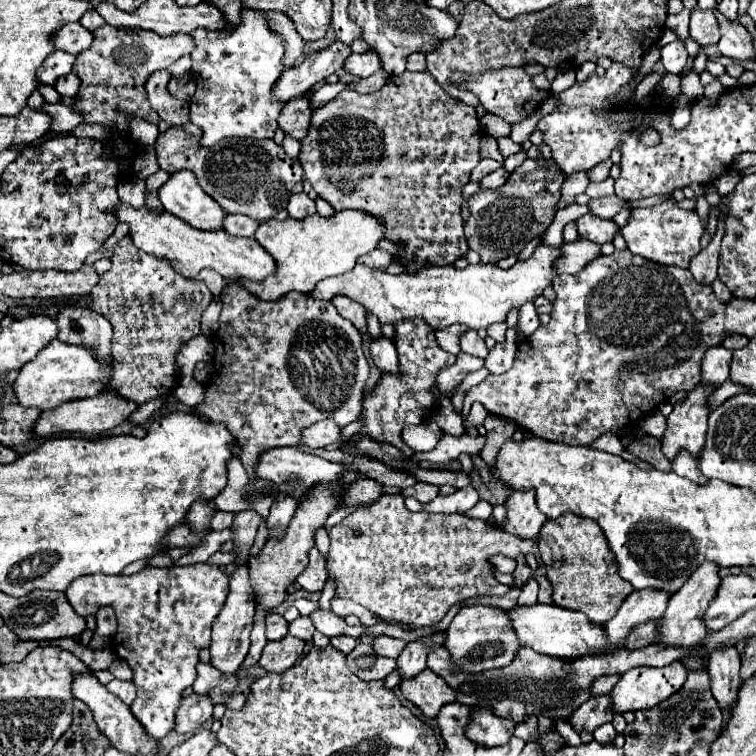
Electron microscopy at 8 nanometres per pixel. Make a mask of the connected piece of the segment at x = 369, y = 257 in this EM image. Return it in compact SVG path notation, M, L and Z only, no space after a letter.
M373 249L371 253L357 257L357 261L363 263L363 265L367 265L367 267L387 267L391 263L391 255L387 251Z

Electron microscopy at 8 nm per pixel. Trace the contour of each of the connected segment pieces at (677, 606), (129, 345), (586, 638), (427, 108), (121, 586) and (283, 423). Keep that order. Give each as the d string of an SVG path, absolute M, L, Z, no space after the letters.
M713 563L699 565L699 569L693 571L693 575L685 581L685 585L679 589L679 593L671 595L669 607L667 607L665 615L663 615L663 619L659 621L657 643L677 645L677 647L683 647L685 651L691 651L705 639L707 629L705 629L705 623L703 623L703 615L705 615L711 599L715 597L715 593L717 593L717 589L721 585L719 569L721 569L721 565L713 565Z
M125 237L113 251L111 257L113 267L101 275L101 281L97 287L91 291L93 303L91 309L107 317L113 325L113 357L115 357L115 379L113 387L117 393L123 397L135 401L135 403L145 403L149 399L167 395L175 389L177 385L177 365L175 357L183 349L183 345L197 337L199 331L199 321L203 311L209 307L213 301L213 295L205 287L205 283L195 283L185 279L183 275L175 273L173 267L165 259L159 257L147 257L145 251L135 249L131 237Z
M533 605L533 607L517 607L511 609L513 627L517 629L517 637L523 647L531 647L537 653L553 655L553 657L581 657L581 655L597 655L597 649L605 649L605 629L603 625L591 623L579 611L567 611L557 605Z
M405 71L401 77L389 77L385 87L371 93L371 95L359 95L357 91L345 89L331 103L313 111L311 129L305 137L305 141L301 143L299 161L301 161L301 167L305 171L305 179L313 185L317 195L321 199L325 199L335 211L357 209L357 211L363 211L363 213L373 213L373 217L379 217L379 221L385 221L385 239L389 239L391 243L401 247L401 255L393 255L393 261L405 265L405 273L417 273L417 269L427 267L427 265L453 265L457 259L465 257L467 251L469 251L467 241L463 237L463 219L461 219L463 195L461 195L461 189L463 189L463 185L467 185L471 171L481 161L481 155L479 155L481 135L483 135L481 125L479 125L479 119L477 119L477 113L475 113L473 107L469 107L469 105L465 105L457 99L451 99L441 89L441 85L437 81L433 81L433 77L427 71L423 71L423 73Z
M193 563L193 565L173 565L173 567L145 567L135 575L93 575L79 577L65 591L71 607L77 615L89 617L95 615L99 607L113 607L117 615L117 633L113 639L115 653L125 659L133 669L133 683L137 685L137 699L131 705L131 713L143 725L145 733L153 739L163 739L175 725L175 711L181 703L183 689L191 687L197 673L195 665L199 663L199 651L209 647L211 643L211 623L219 615L225 599L229 595L229 577L221 571L221 567L211 563Z
M231 283L231 285L227 285L223 289L221 303L223 303L221 327L213 335L213 341L217 345L221 345L221 347L215 347L215 359L213 359L215 373L213 373L213 379L209 381L209 385L205 387L205 403L199 405L197 409L201 413L205 413L211 421L223 421L225 427L229 429L229 433L233 433L237 443L243 447L243 455L239 459L241 459L241 463L247 469L251 479L255 479L255 465L259 461L257 453L261 453L265 449L271 449L271 447L293 447L293 445L297 445L301 441L301 429L303 427L313 425L313 423L323 421L323 419L329 419L329 417L333 421L337 421L337 425L341 425L341 427L345 427L345 425L349 425L349 423L359 419L361 403L363 403L363 389L365 389L365 381L369 377L369 365L367 365L367 359L365 359L363 349L361 349L363 339L361 339L359 329L353 323L349 323L347 319L343 319L337 313L337 309L333 307L331 301L315 301L309 295L301 295L301 293L289 293L289 295L285 295L279 301L261 301L255 295L251 295L247 289L243 289L241 285Z

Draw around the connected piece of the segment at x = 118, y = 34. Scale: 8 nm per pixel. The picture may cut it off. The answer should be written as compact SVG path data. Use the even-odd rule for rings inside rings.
M103 25L101 29L93 31L93 45L85 49L85 53L79 53L73 65L73 71L81 79L81 89L77 95L77 103L71 107L85 115L83 123L99 123L117 137L127 133L129 115L139 115L145 121L149 119L151 123L159 123L159 115L147 101L145 81L151 73L167 69L171 63L175 63L183 55L189 55L193 49L195 45L191 35L177 33L171 37L163 37L145 29L117 29L111 25Z

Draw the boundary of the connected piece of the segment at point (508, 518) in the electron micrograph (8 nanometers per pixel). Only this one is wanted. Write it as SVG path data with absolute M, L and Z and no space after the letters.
M515 491L507 503L505 503L507 515L505 515L505 523L501 525L507 533L521 537L521 539L533 539L539 535L539 529L543 527L543 523L547 521L543 517L543 513L537 509L537 501L535 501L535 493L527 491Z

